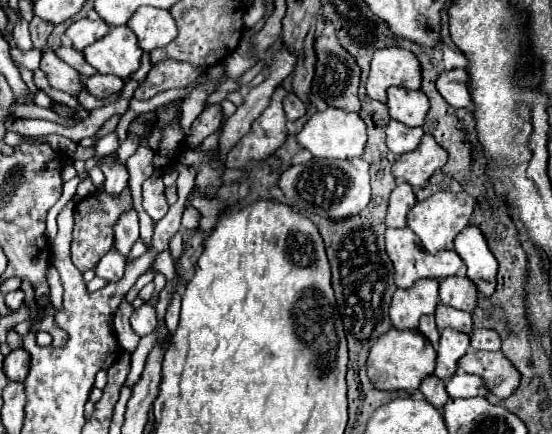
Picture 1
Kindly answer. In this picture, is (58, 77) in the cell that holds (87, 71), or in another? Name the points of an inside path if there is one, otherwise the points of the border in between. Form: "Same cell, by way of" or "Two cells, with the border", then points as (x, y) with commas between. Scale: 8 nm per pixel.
Two cells, with the border (54, 51), (57, 57), (60, 57), (82, 76)

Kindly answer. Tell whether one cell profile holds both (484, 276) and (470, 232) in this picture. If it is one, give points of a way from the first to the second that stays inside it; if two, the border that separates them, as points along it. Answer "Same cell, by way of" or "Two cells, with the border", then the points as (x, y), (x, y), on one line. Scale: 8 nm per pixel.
Same cell, by way of (479, 254)

